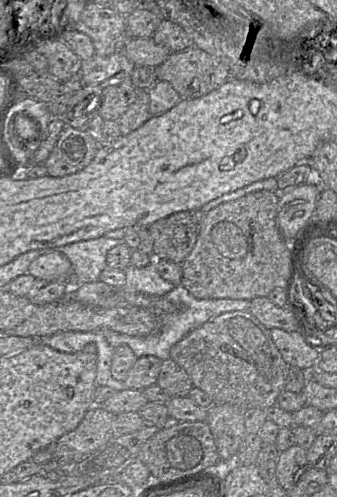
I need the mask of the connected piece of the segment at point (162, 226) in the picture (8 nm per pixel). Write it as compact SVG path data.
M200 209L181 211L151 224L148 231L153 242L154 258L181 264L195 245L201 221L205 214Z

